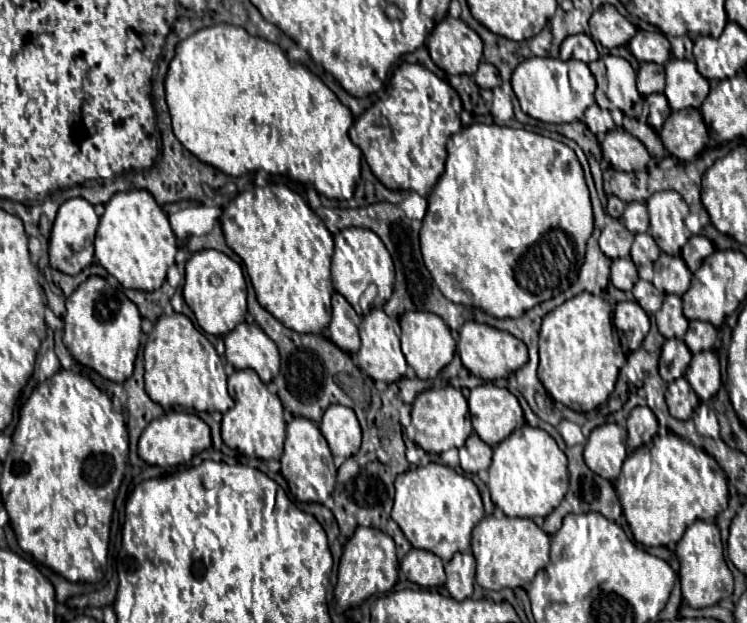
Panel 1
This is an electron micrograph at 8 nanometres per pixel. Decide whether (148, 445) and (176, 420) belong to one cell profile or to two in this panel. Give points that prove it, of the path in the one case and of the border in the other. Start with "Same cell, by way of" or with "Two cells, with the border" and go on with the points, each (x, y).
Same cell, by way of (144, 441)

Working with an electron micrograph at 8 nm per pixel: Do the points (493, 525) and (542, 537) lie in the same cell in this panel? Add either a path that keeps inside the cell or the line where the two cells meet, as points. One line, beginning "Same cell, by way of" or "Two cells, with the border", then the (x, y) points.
Same cell, by way of (517, 524)

